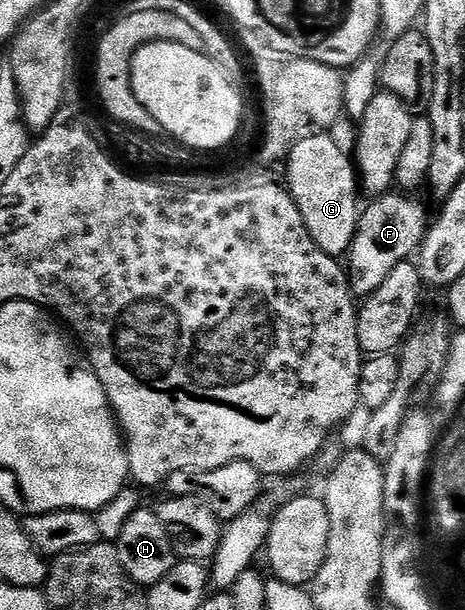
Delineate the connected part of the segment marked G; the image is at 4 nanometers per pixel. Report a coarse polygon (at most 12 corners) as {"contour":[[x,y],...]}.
{"contour":[[329,133],[302,138],[284,185],[316,248],[349,255],[355,159]]}

